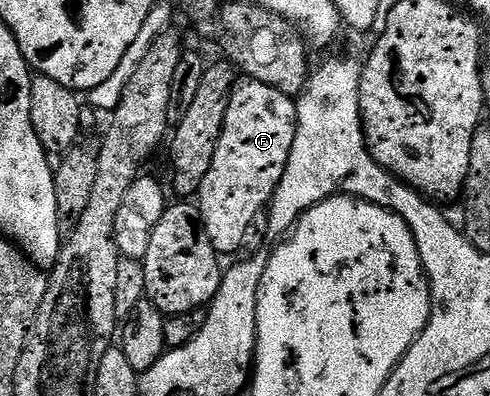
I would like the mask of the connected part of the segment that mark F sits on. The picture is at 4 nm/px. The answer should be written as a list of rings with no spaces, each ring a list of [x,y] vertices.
[[[255,78],[236,81],[213,168],[209,168],[197,195],[203,227],[221,256],[233,253],[246,240],[255,217],[268,209],[289,164],[296,121],[297,102],[292,95]]]

